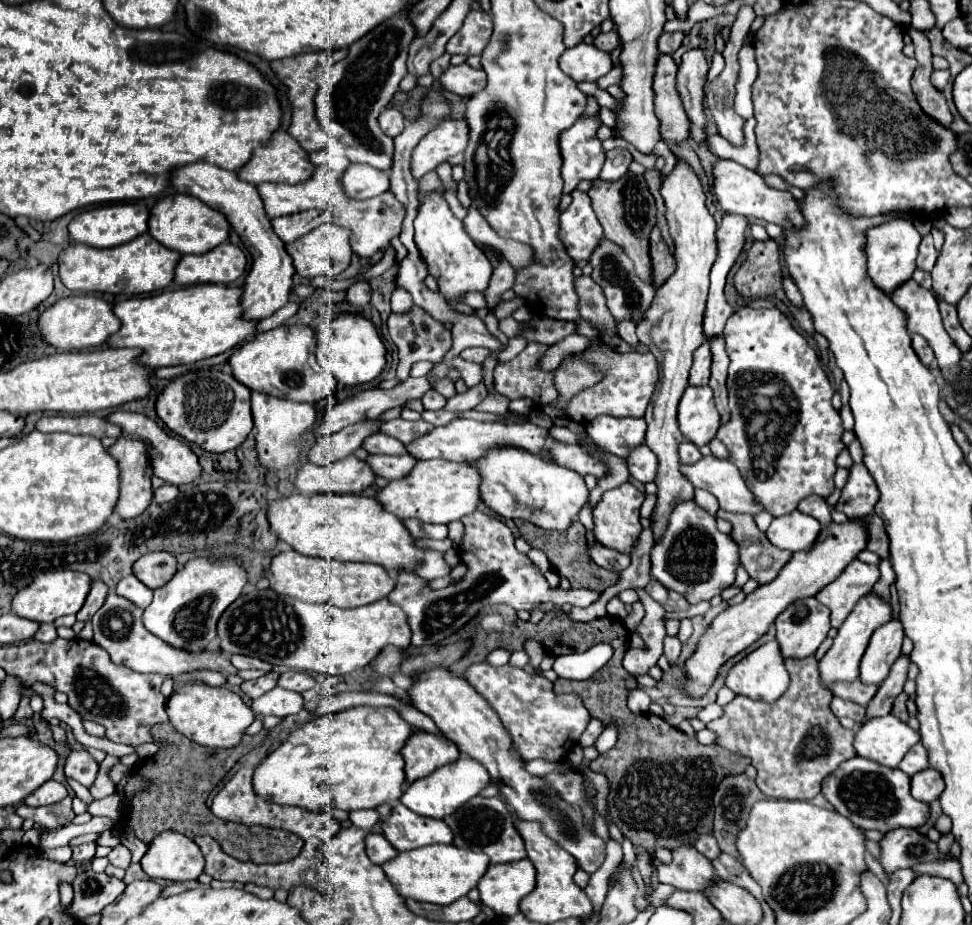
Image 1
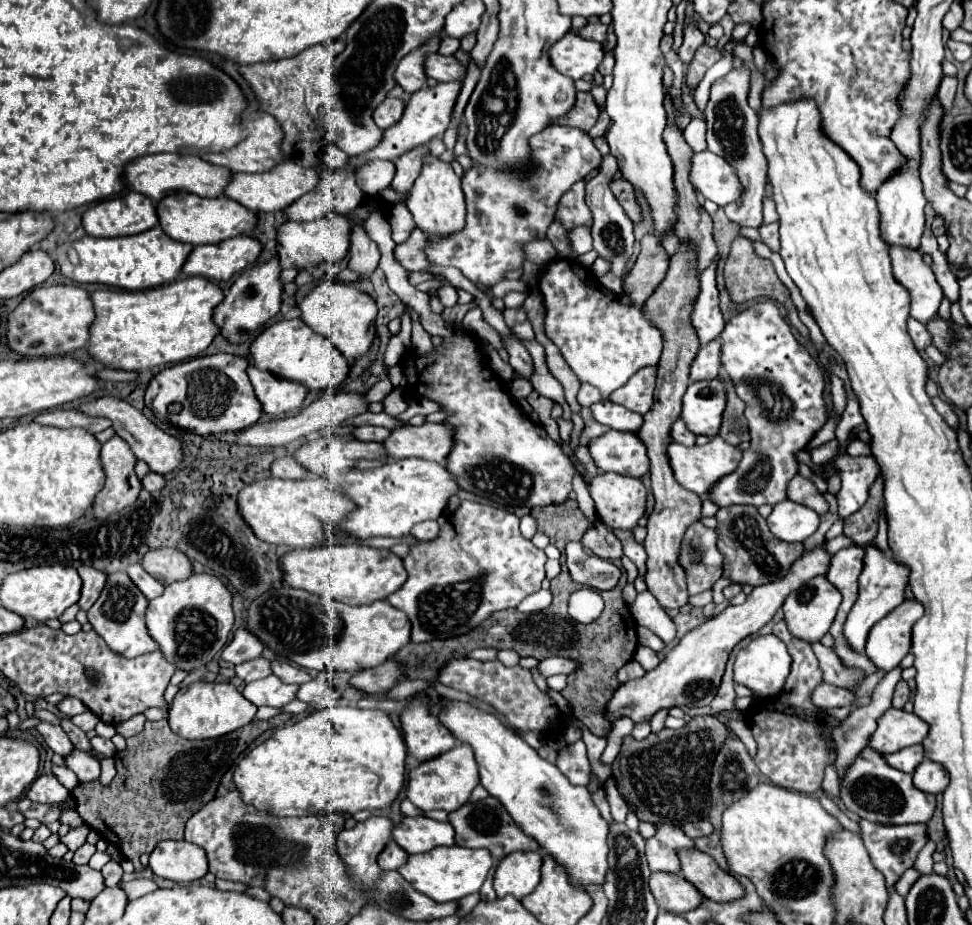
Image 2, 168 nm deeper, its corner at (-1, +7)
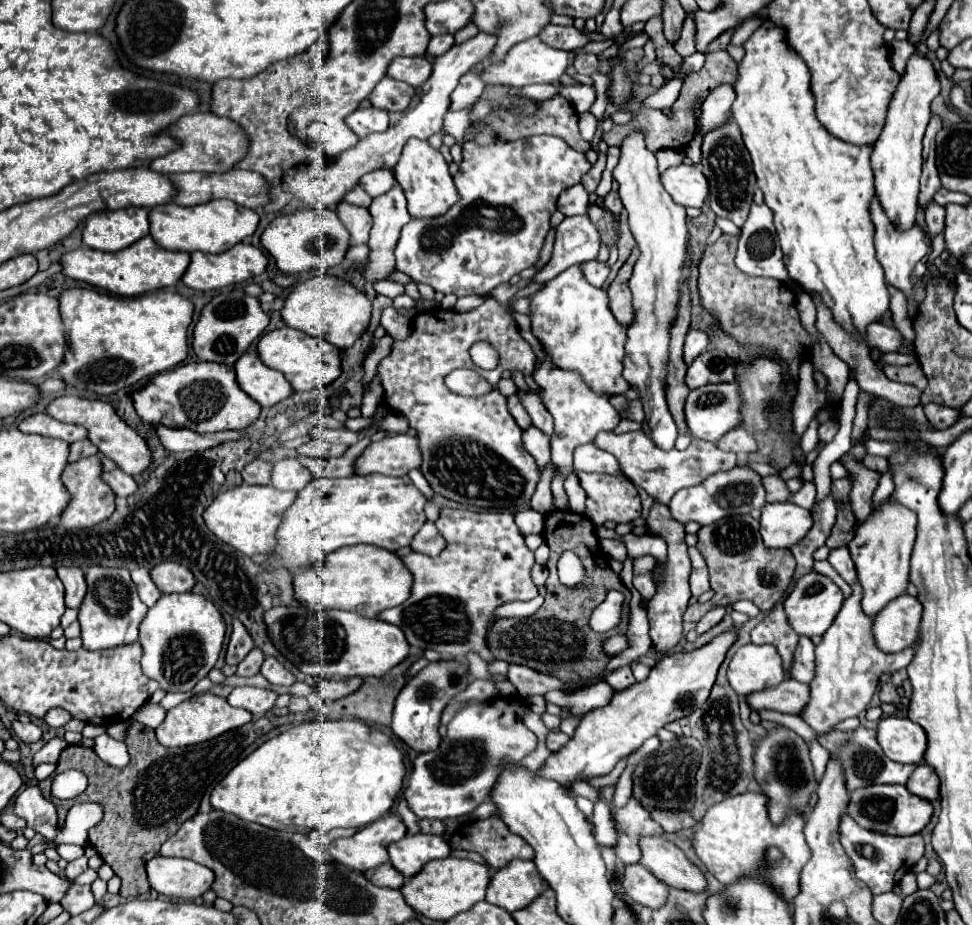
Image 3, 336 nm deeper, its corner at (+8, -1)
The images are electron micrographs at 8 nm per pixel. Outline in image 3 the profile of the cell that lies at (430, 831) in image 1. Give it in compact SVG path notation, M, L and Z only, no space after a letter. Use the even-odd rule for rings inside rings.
M406 835L388 847L390 863L406 879L414 877L428 861L450 855L450 845L440 835Z

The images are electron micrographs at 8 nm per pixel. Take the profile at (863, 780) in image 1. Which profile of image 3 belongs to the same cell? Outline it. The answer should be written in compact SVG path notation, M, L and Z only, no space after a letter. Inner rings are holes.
M870 785L850 795L848 815L868 831L884 835L916 835L928 825L932 817L932 805L930 801L910 793L904 785Z

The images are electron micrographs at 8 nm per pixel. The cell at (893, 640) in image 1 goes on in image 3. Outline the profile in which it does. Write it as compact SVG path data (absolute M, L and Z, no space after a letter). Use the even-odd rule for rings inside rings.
M902 593L874 617L874 637L878 647L886 653L896 653L910 647L920 633L920 619L920 601L908 593Z

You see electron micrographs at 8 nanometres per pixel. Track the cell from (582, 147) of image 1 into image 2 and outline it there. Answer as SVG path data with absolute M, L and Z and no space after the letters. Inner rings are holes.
M549 125L541 133L533 135L529 139L529 145L533 149L535 169L527 173L503 173L485 165L475 163L469 171L463 175L463 193L467 203L467 225L461 233L455 233L451 237L433 237L429 239L429 245L425 249L427 257L435 265L453 265L463 271L463 275L473 283L483 283L493 287L501 281L505 271L519 269L523 265L523 251L521 243L533 241L539 237L545 237L547 227L555 219L559 197L571 189L573 183L585 179L593 169L601 163L601 153L591 143L591 137L581 131L567 125Z

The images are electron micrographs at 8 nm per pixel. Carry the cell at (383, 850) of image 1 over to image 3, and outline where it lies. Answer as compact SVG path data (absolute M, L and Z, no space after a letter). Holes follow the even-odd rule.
M390 863L380 865L378 869L370 869L364 875L368 877L368 881L372 881L374 885L380 885L380 887L400 889L404 885L404 875L400 875Z

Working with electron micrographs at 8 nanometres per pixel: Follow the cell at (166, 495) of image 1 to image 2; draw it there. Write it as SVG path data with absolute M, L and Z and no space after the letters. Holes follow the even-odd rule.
M149 473L147 477L141 479L141 483L143 483L143 489L155 491L155 489L163 489L165 487L165 477L159 475L159 473Z

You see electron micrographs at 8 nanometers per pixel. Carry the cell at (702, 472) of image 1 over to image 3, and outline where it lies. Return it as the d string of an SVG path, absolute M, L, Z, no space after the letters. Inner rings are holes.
M604 431L604 433L598 433L598 437L594 437L592 443L598 445L600 449L612 453L618 459L620 469L626 473L626 477L634 485L642 487L654 501L664 503L664 505L670 503L670 499L674 497L676 491L698 485L706 477L718 473L718 471L728 471L736 465L734 453L724 453L716 447L716 443L710 443L710 441L692 439L688 449L684 449L684 451L676 451L676 449L662 451L642 431L632 431L632 433L622 433L622 435Z

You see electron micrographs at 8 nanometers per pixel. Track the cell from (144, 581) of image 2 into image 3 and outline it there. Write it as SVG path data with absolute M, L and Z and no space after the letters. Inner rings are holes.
M134 569L132 581L138 587L138 595L140 595L142 603L146 603L148 607L152 607L162 597L162 591L154 585L154 581L150 577L150 569Z

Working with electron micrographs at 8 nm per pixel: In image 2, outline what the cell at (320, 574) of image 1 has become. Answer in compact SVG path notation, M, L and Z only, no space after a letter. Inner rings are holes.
M361 543L293 549L281 557L281 571L287 585L349 605L367 605L377 599L387 599L407 581L403 561L397 555Z

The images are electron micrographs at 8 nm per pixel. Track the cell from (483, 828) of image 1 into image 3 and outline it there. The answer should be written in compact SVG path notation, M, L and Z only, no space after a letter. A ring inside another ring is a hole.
M500 817L474 821L462 825L452 835L452 847L476 851L492 869L508 865L512 859L532 859L532 847L522 837L514 835Z

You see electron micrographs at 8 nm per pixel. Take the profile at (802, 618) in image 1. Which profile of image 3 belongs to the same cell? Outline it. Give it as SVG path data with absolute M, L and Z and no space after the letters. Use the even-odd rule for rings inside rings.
M812 571L794 585L784 607L786 607L786 615L788 615L788 621L794 627L794 631L800 635L812 637L812 635L822 635L832 625L832 621L836 619L836 615L842 607L842 601L844 601L844 595L842 595L840 587L830 577L824 577L816 571Z

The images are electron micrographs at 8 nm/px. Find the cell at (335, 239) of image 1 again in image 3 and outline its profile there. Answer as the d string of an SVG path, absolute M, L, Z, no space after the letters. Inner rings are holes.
M328 207L294 211L276 217L262 233L262 245L276 259L276 267L282 273L302 273L302 271L326 271L344 261L346 249L350 247L350 233L344 229L342 221Z

